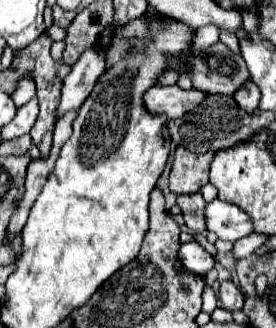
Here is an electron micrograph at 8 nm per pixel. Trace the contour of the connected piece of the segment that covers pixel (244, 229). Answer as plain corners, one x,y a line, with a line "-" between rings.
214,198
204,208
206,228
220,240
240,240
252,232
250,216
234,204

